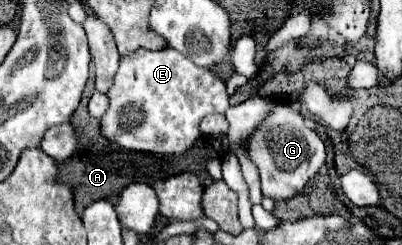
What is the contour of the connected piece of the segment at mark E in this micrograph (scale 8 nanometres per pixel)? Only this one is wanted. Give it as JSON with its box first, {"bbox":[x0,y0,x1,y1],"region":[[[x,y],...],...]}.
{"bbox":[101,48,229,154],"region":[[[173,48],[135,50],[133,54],[123,56],[119,72],[107,96],[111,102],[109,110],[101,118],[101,134],[127,150],[151,154],[179,154],[189,150],[201,136],[199,132],[201,118],[211,112],[225,112],[229,108],[229,96],[223,80],[209,70],[197,68],[189,58],[185,58]]]}

